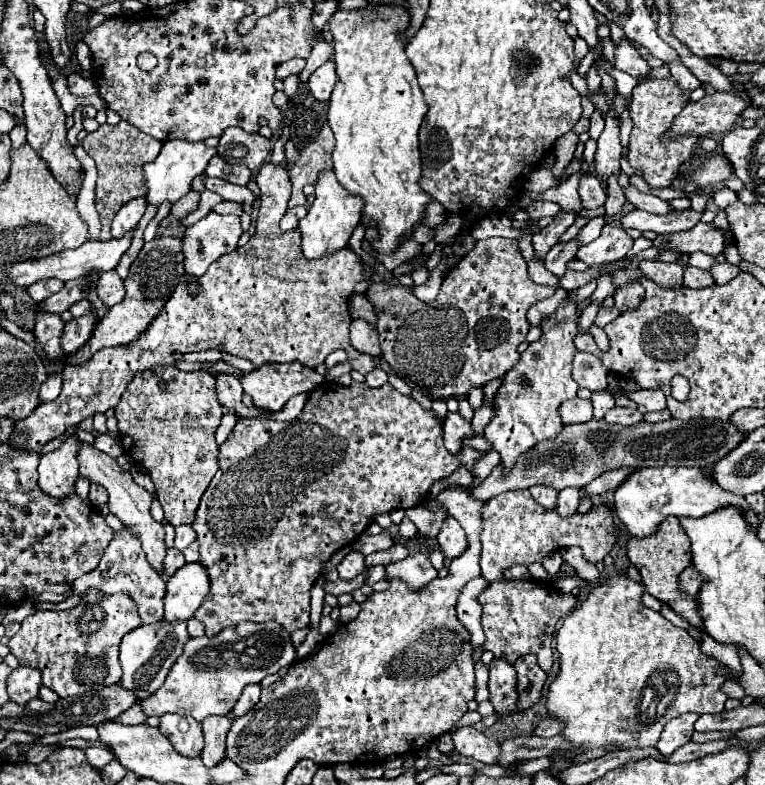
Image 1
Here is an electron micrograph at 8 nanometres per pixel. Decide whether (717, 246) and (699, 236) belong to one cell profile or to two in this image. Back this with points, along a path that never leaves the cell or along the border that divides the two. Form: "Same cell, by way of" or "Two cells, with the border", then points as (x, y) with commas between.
Same cell, by way of (712, 234)

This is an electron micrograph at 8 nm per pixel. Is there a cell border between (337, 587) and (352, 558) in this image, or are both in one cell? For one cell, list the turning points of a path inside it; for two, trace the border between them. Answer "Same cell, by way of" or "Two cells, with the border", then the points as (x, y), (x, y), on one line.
Two cells, with the border (339, 579), (349, 581), (355, 579), (357, 576), (360, 576), (362, 573), (365, 573), (367, 570)

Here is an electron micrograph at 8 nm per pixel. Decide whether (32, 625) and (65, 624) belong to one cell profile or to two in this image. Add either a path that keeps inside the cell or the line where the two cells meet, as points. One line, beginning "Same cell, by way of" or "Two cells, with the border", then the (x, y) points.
Same cell, by way of (42, 621)

